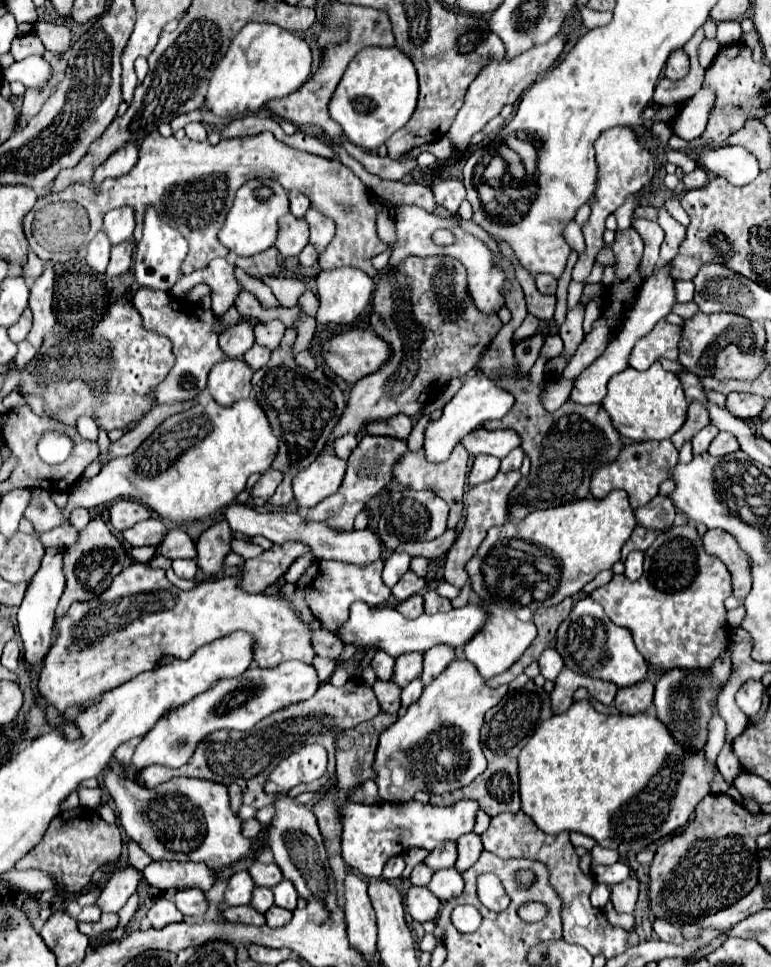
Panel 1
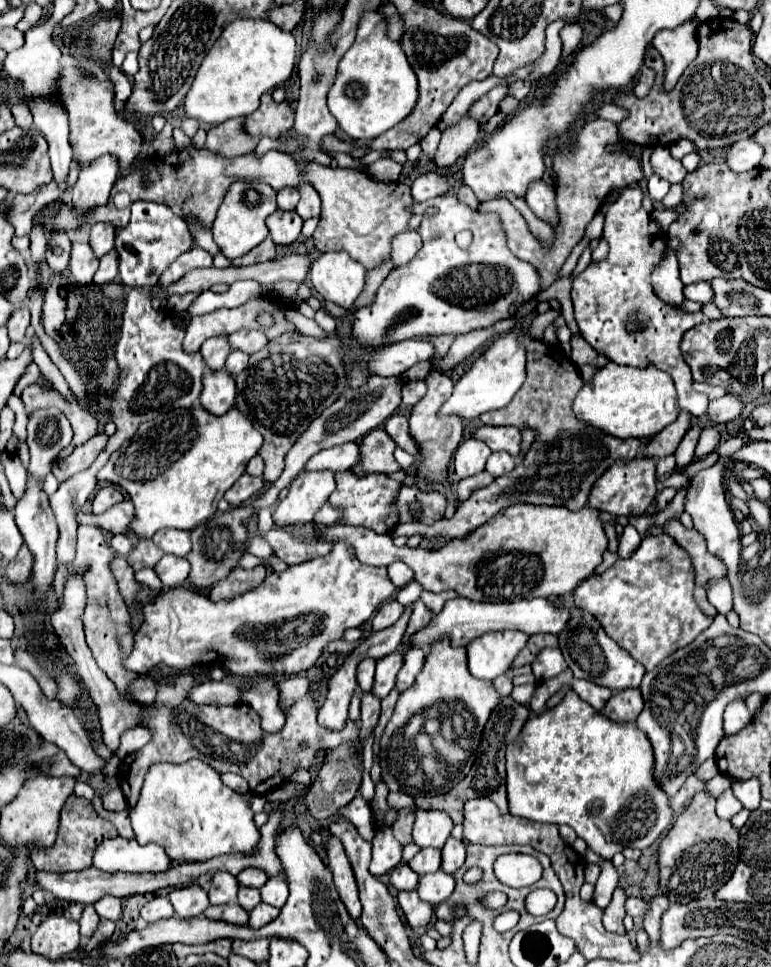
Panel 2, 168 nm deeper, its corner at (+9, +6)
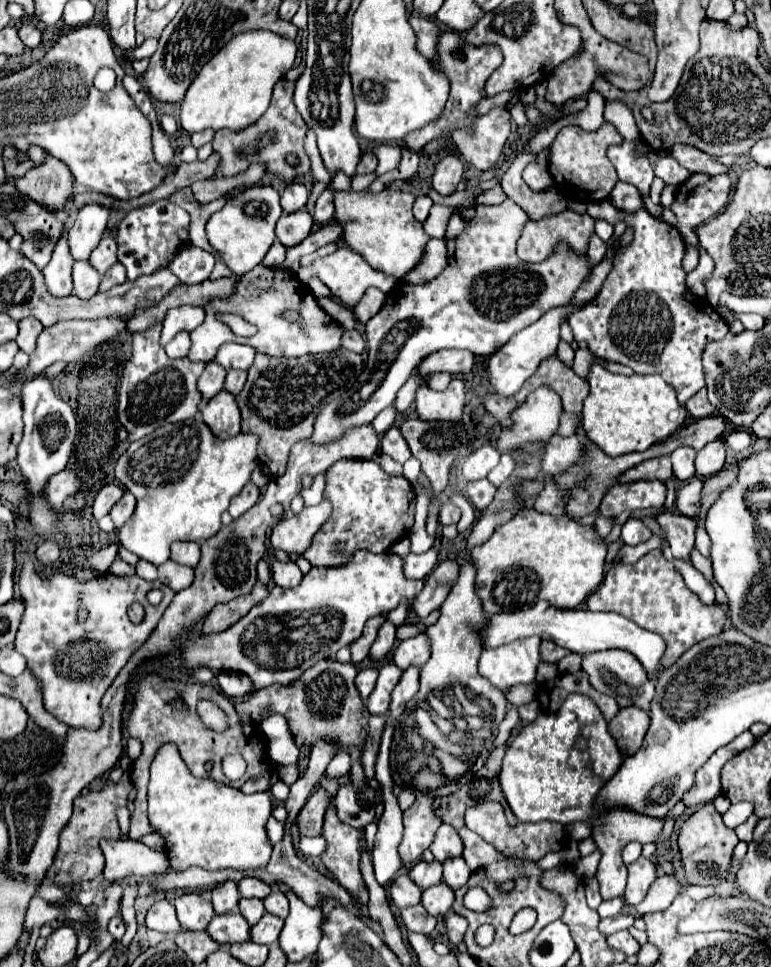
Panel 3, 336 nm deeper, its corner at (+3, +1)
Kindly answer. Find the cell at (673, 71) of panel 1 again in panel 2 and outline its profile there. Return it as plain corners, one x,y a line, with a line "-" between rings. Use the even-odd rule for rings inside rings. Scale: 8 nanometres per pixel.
691,23
679,29
665,29
653,37
651,43
665,61
665,89
671,89
687,65
697,57
697,35

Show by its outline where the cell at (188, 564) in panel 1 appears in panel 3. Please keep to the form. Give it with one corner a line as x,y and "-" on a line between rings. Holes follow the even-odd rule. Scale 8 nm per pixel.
169,560
169,562
159,566
159,580
161,580
161,584
169,586
175,592
185,590
193,582
193,578
195,578
193,568
181,566
181,564
173,562
173,560

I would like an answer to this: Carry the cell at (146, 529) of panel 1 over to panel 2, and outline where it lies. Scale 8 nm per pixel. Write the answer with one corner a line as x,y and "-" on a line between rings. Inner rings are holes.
127,499
123,503
111,507
107,513
97,515
95,519
97,519
97,525
103,527
107,533
123,535
123,533
129,533
131,523
135,521
135,509
133,509
133,503

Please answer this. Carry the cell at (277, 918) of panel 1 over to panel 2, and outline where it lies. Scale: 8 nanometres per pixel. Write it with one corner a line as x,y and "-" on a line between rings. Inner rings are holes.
259,903
251,913
249,913
249,925
253,929
259,929
263,925
267,925
269,921
273,921
279,915
279,909
267,903

